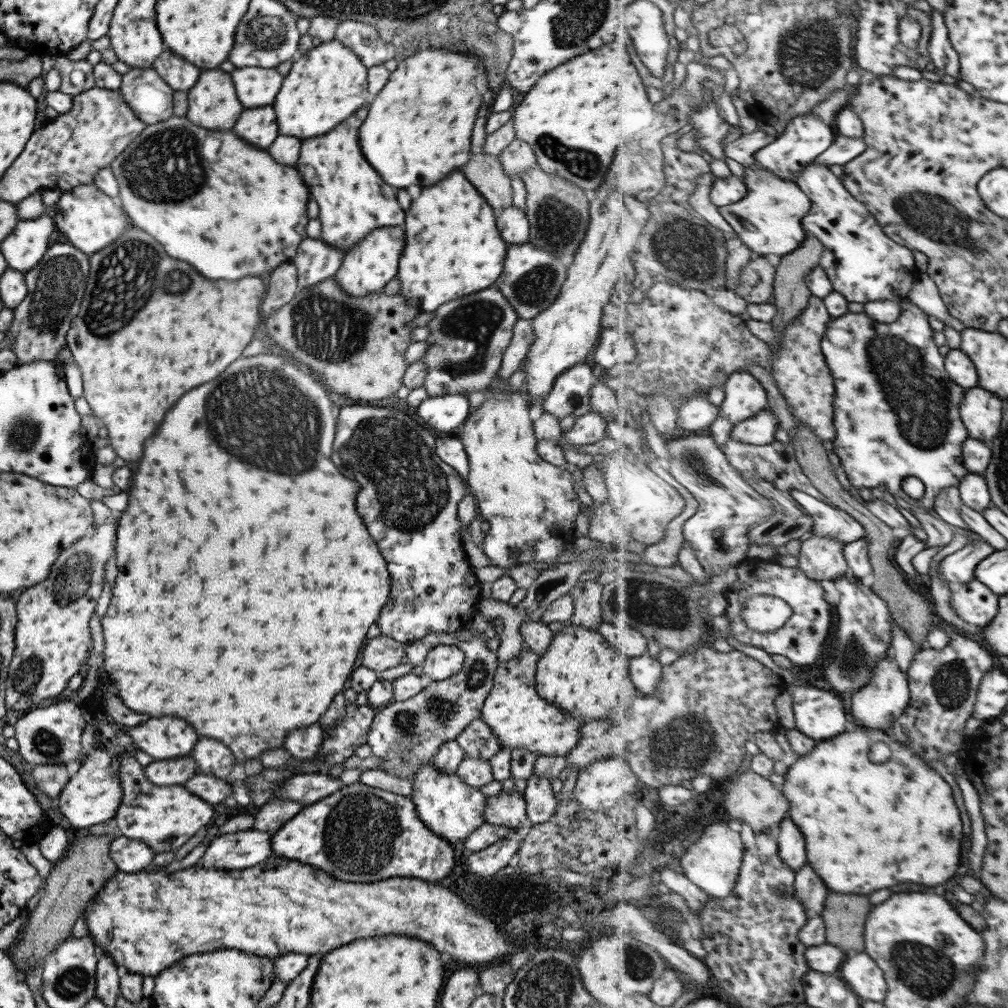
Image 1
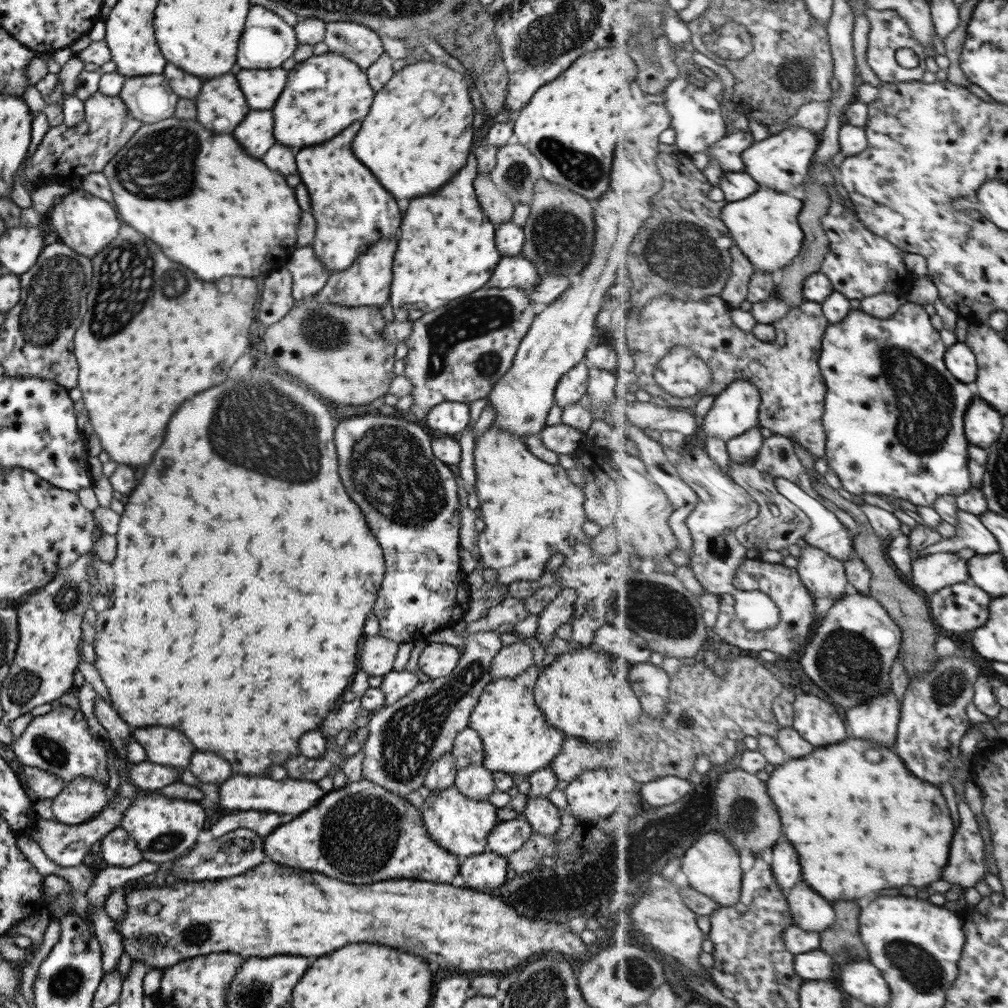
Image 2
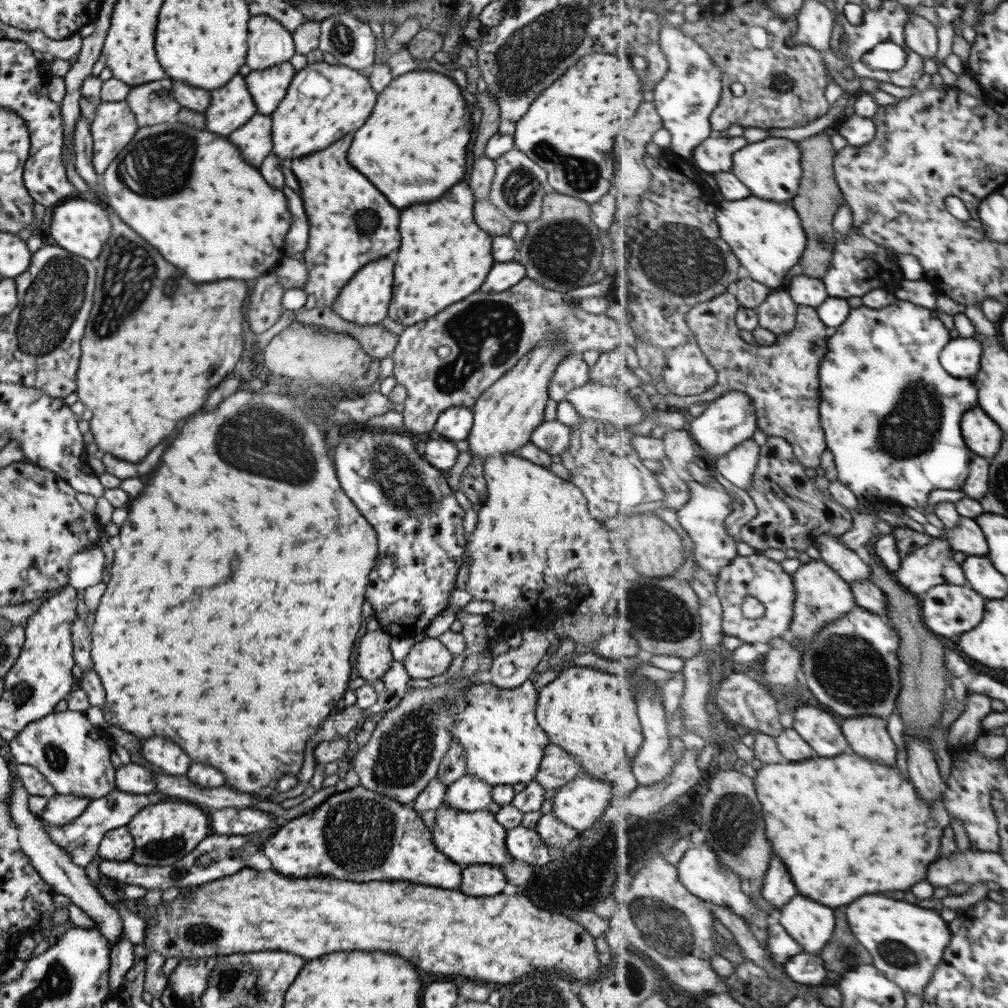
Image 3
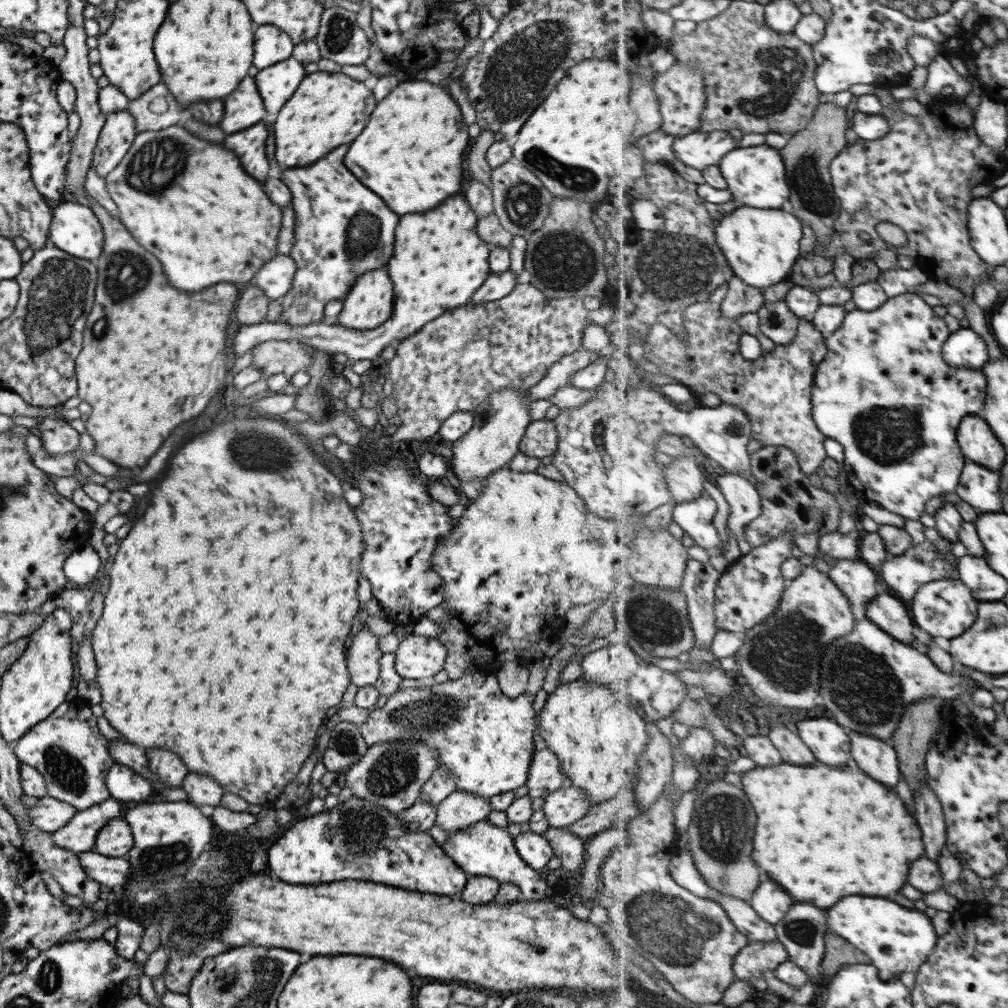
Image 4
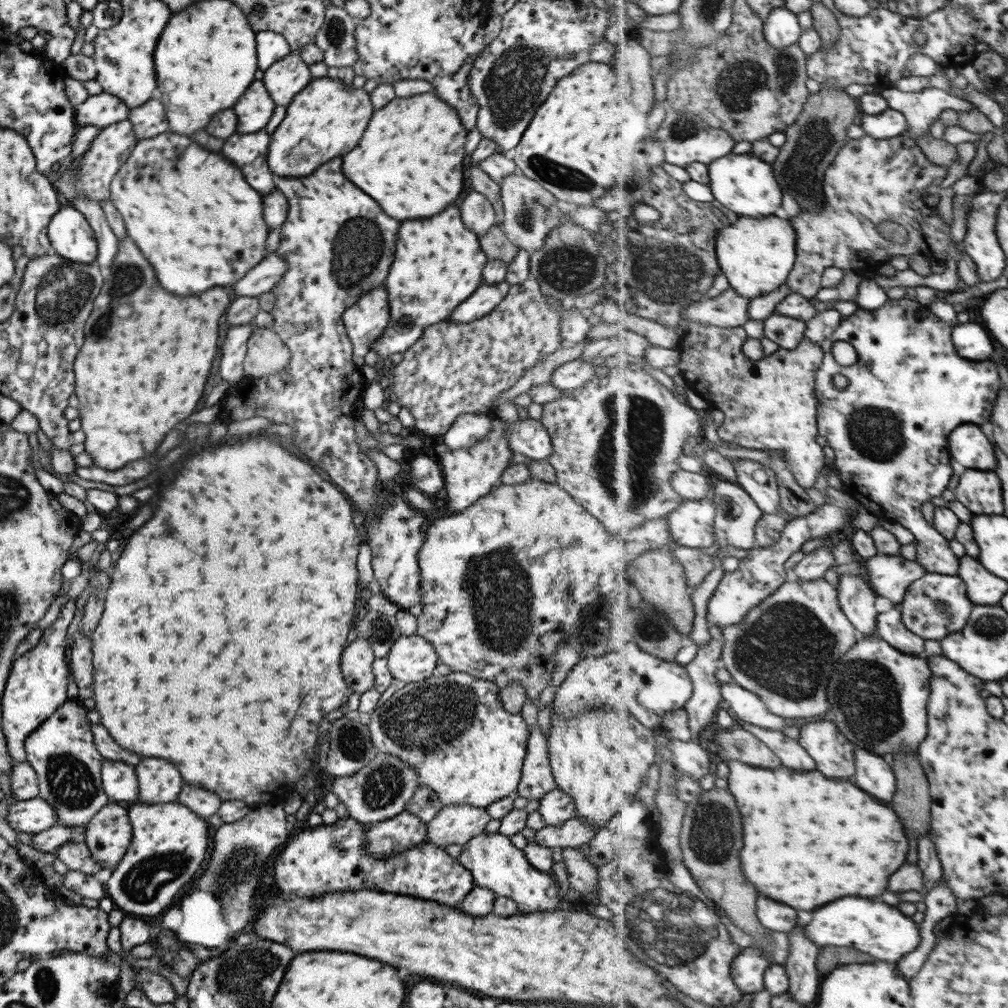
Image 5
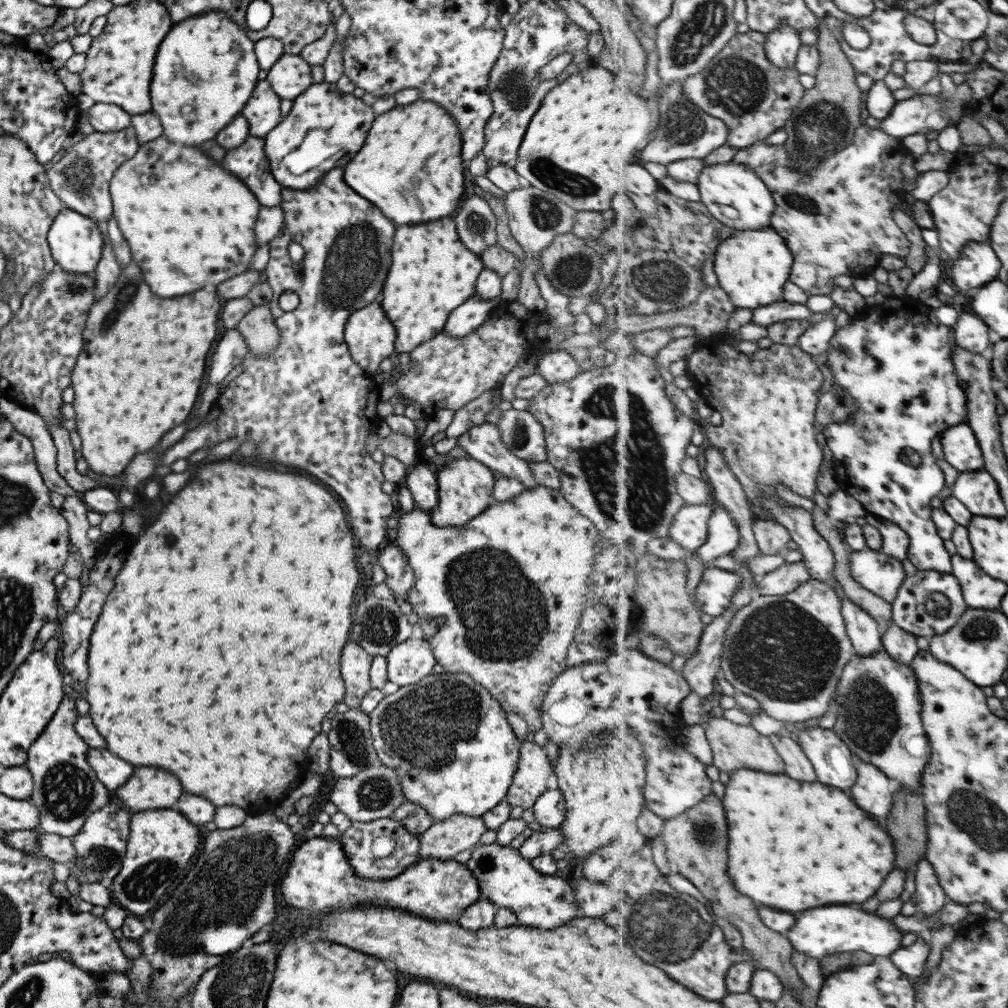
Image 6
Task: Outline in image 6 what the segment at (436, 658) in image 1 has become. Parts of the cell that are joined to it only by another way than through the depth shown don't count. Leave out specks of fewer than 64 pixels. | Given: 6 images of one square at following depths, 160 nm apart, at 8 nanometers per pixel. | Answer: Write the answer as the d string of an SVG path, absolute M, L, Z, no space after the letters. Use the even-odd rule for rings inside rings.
M410 637L399 644L394 644L385 658L387 681L397 687L420 682L430 674L436 664L429 643L423 639Z

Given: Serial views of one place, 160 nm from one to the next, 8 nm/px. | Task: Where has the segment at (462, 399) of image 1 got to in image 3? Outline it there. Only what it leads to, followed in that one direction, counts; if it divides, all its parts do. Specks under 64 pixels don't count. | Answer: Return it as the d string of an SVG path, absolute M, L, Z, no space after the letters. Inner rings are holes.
M449 407L437 416L432 431L433 436L456 442L467 438L472 425L472 409L469 407Z

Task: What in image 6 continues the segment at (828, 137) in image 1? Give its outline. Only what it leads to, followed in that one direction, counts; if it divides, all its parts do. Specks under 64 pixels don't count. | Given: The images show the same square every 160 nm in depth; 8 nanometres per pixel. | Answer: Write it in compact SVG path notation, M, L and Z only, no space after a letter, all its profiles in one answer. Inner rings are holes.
M729 161L707 165L697 188L701 192L701 202L709 208L709 212L735 231L765 230L772 226L772 217L777 209L774 192L771 192L759 174L746 164Z

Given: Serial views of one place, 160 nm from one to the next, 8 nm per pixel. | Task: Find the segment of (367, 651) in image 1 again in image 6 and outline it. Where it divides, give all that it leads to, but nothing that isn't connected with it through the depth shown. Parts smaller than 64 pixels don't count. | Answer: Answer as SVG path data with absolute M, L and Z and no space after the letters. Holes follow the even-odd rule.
M347 642L341 650L339 672L344 683L343 703L349 709L359 707L359 702L371 688L368 680L372 656L358 644Z

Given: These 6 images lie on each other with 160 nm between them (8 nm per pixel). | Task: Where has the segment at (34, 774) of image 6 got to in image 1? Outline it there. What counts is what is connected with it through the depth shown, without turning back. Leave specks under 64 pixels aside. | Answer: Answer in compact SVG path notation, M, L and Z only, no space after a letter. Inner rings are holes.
M61 702L45 708L31 709L27 713L17 715L17 720L13 724L15 735L13 739L17 742L17 752L22 759L33 765L60 764L65 765L69 761L74 761L79 757L81 762L85 758L79 756L81 734L85 728L86 716L80 706L74 703Z

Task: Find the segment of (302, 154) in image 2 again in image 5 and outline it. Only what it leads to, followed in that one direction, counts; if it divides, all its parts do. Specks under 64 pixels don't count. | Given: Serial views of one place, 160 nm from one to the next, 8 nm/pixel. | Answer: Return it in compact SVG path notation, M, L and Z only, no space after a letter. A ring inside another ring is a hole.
M333 158L325 162L317 172L309 176L279 178L277 190L287 198L287 216L281 223L280 241L275 251L277 257L286 262L287 270L281 280L274 284L275 302L269 314L273 318L270 328L289 349L289 364L281 372L254 378L244 376L239 382L231 384L227 396L221 402L219 418L223 424L245 420L251 416L263 416L272 424L286 424L293 429L291 444L311 462L333 485L346 494L358 506L364 521L374 519L377 510L375 485L377 471L375 465L354 442L353 419L362 409L361 399L369 382L359 373L359 367L351 360L352 344L347 338L341 314L357 302L367 290L379 286L393 260L393 248L397 240L399 222L385 216L381 208L357 186L349 184L339 168L341 160ZM283 374L291 376L291 383L281 381Z

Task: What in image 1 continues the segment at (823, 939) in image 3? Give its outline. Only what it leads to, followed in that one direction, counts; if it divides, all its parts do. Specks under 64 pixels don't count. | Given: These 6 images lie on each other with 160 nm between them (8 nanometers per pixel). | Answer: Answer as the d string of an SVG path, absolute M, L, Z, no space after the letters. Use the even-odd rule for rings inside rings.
M809 864L796 872L796 891L806 910L820 912L818 916L823 914L829 888L823 884L823 880L819 880L819 874L815 874Z

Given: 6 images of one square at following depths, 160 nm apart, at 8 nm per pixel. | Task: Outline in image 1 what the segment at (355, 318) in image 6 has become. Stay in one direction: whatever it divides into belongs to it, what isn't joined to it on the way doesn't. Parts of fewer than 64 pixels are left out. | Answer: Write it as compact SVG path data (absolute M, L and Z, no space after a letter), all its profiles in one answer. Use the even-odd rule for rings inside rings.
M374 228L363 239L356 242L353 248L343 253L341 264L333 278L338 287L351 296L365 296L372 292L381 291L383 286L396 276L397 260L405 246L403 230L395 228Z

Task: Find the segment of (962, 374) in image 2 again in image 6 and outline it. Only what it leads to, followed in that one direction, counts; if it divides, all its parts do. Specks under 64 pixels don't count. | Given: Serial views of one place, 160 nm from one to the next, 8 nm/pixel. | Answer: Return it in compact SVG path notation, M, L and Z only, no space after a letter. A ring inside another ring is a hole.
M962 308L954 327L959 347L979 354L989 354L993 346L989 338L989 326L981 317Z

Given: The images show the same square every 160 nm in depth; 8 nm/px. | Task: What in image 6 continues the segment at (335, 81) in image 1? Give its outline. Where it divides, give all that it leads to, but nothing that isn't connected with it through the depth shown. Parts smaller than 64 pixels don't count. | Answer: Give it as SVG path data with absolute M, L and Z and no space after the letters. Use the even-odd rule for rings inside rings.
M325 81L311 83L299 96L292 100L291 110L287 116L282 118L277 124L277 128L272 128L271 132L263 140L265 142L263 150L265 150L265 156L269 160L269 168L271 168L273 178L277 180L277 184L281 184L285 188L295 188L295 190L313 188L327 170L331 170L335 166L343 166L343 164L347 164L353 158L353 154L361 148L361 144L363 144L365 136L367 136L367 128L371 126L373 118L375 118L375 113L370 106L351 93L341 92L336 87L336 83L326 83ZM315 128L325 130L329 140L331 142L335 140L337 144L341 144L341 148L331 158L323 160L321 164L317 164L309 172L305 172L301 176L289 174L285 170L285 166L281 166L281 158L285 154L289 154L293 148L297 148L297 144L303 140L307 130L315 130Z

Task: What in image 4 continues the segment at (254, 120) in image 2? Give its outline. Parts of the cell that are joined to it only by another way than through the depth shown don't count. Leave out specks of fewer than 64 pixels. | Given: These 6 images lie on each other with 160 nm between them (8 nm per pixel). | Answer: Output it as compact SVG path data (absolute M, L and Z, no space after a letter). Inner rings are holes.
M261 120L252 127L244 128L243 131L226 135L223 146L235 152L243 170L249 176L263 182L263 178L269 172L269 164L265 158L265 140L267 140L266 123Z

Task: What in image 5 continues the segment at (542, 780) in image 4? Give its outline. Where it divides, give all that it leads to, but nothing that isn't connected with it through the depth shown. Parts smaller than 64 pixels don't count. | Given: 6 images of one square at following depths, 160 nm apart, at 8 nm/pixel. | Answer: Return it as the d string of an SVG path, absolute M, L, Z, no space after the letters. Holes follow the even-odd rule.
M533 726L526 741L520 779L513 796L525 798L527 801L539 801L546 792L555 788L548 763L546 738L537 726Z

